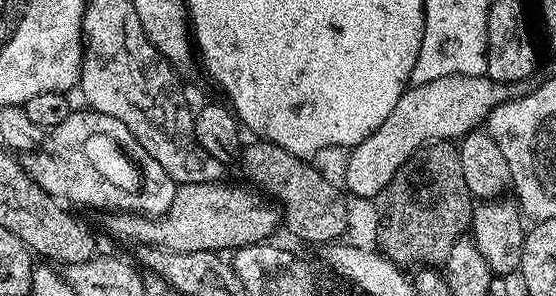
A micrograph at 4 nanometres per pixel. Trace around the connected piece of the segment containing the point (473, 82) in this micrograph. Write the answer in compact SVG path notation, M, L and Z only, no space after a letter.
M477 73L444 76L430 83L409 86L380 127L349 152L351 155L344 171L347 192L362 199L377 198L399 167L423 146L465 137L479 128L496 106L521 96L527 89L525 82L506 85Z

